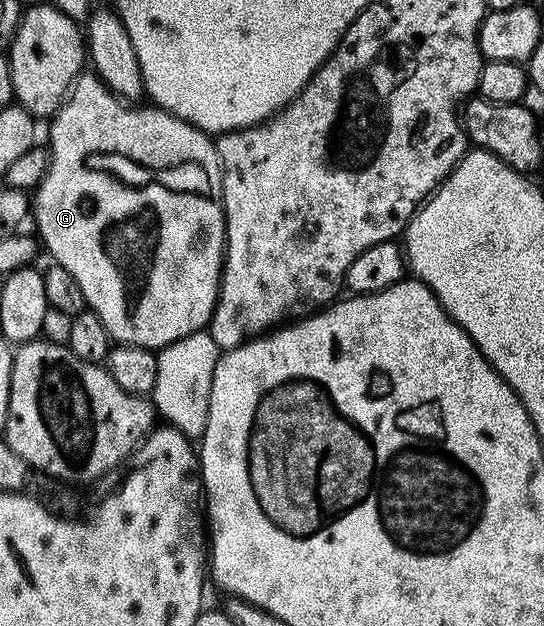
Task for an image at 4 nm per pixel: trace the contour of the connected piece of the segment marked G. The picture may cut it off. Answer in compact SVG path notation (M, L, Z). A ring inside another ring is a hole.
M81 73L79 77L72 82L72 86L64 100L60 104L60 108L56 110L55 115L51 116L50 124L52 128L48 131L48 141L46 147L50 152L50 162L48 171L44 175L38 187L34 191L34 223L36 219L36 231L39 242L53 256L51 257L55 263L62 265L62 269L66 269L69 273L74 273L74 281L78 281L79 287L82 288L82 297L85 304L93 311L98 313L98 317L102 317L102 325L106 325L108 334L112 336L117 344L133 343L139 347L150 347L159 349L170 345L174 341L178 341L182 337L186 337L195 331L205 330L208 322L212 319L212 314L216 308L216 301L220 297L220 276L224 270L224 249L226 246L226 236L224 233L224 204L222 202L222 188L220 185L220 158L216 152L216 144L205 132L199 131L193 123L188 123L184 119L178 118L176 115L169 115L158 106L147 105L148 107L140 108L140 105L129 105L119 95L109 93L108 86L102 82L94 73Z

